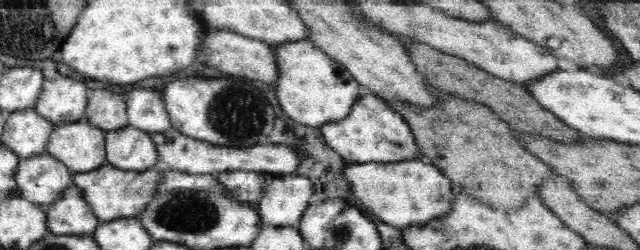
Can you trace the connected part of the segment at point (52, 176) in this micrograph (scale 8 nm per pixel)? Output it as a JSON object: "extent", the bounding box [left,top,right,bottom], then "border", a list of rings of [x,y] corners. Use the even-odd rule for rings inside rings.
{"extent":[17,155,73,206],"border":[[[51,155],[20,159],[17,165],[17,190],[23,199],[42,206],[57,201],[65,188],[73,185],[67,165]]]}

